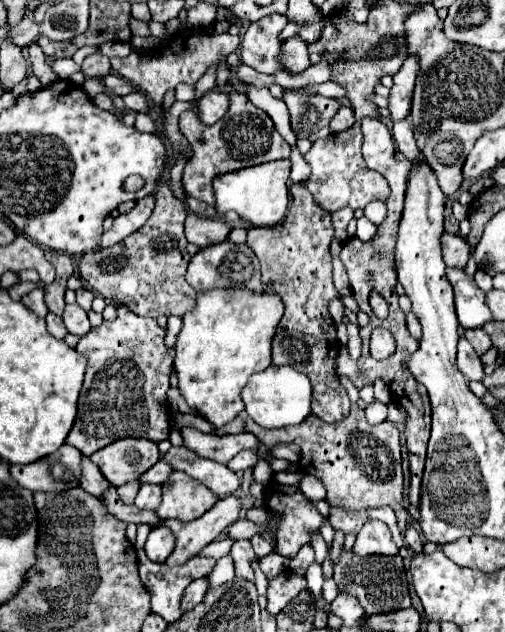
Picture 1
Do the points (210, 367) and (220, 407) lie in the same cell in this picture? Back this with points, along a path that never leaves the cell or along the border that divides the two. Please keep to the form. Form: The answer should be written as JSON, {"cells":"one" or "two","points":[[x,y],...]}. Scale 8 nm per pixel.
{"cells":"one","points":[[223,371]]}

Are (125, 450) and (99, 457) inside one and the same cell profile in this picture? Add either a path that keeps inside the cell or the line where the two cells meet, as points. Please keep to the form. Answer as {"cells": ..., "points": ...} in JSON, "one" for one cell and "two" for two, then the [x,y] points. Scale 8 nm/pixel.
{"cells":"one","points":[[112,458]]}

